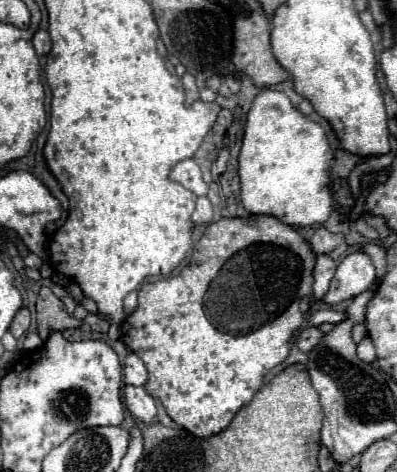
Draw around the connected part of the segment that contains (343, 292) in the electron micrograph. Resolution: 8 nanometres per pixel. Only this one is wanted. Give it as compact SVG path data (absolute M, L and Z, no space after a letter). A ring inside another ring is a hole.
M362 251L350 253L340 261L324 301L336 305L340 301L354 299L356 295L366 291L372 283L374 283L374 265L370 257L364 255Z

